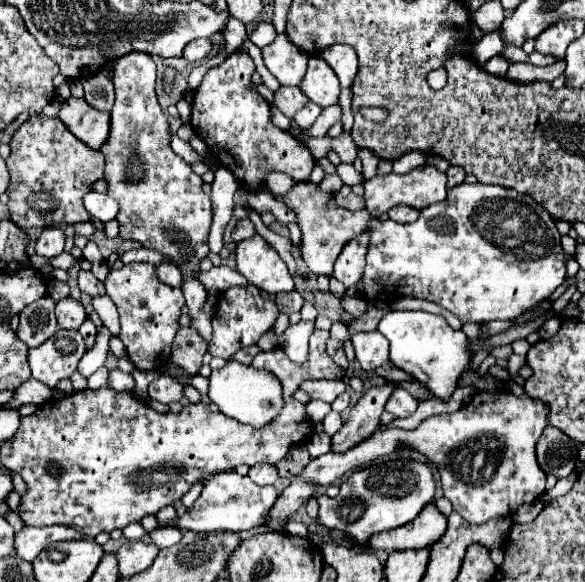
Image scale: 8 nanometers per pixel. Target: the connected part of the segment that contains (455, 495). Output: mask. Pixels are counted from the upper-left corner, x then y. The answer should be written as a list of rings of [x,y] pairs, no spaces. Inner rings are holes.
[[[509,391],[475,393],[459,411],[451,415],[433,415],[415,431],[375,431],[367,441],[347,453],[329,451],[311,459],[301,473],[301,479],[323,489],[349,473],[349,469],[367,467],[373,459],[391,455],[399,445],[407,445],[429,457],[439,467],[443,493],[451,501],[453,511],[457,511],[465,521],[487,523],[495,517],[511,517],[521,505],[533,503],[545,493],[545,473],[535,457],[535,443],[545,425],[547,405],[541,401],[529,399],[527,395],[515,397]]]

